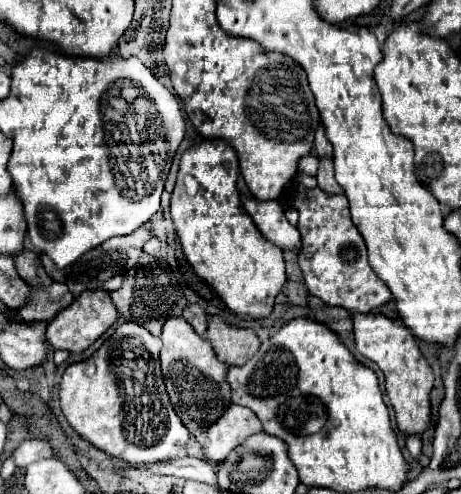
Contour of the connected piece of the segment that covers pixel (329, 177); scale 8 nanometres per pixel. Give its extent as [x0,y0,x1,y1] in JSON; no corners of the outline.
[316,157,344,195]

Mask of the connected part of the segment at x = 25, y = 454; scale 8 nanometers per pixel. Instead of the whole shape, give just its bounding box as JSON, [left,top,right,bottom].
[12,439,52,467]

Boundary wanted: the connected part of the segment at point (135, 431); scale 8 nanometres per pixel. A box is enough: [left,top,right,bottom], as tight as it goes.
[60,323,188,463]

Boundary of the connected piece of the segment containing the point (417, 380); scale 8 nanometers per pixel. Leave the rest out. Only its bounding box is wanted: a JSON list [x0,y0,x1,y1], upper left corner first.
[352,313,434,435]

